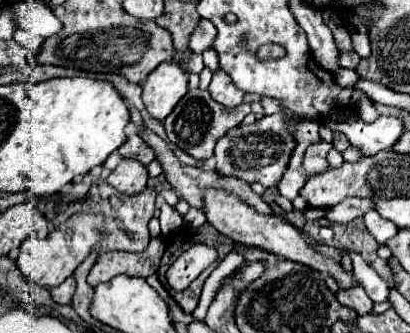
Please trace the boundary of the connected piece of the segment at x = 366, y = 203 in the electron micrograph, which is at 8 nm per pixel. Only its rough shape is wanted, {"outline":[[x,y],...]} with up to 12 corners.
{"outline":[[345,198],[327,220],[347,224],[375,210],[375,198]]}

